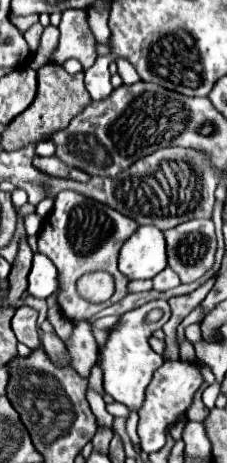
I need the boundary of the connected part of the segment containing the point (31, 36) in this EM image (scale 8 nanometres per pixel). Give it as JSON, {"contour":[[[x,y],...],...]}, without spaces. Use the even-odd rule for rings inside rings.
{"contour":[[[36,23],[36,25],[32,25],[32,27],[24,33],[24,39],[26,39],[26,43],[28,43],[28,47],[30,47],[32,53],[36,51],[36,47],[38,47],[38,43],[40,43],[42,31],[44,31],[44,27],[42,27],[40,23]]]}

